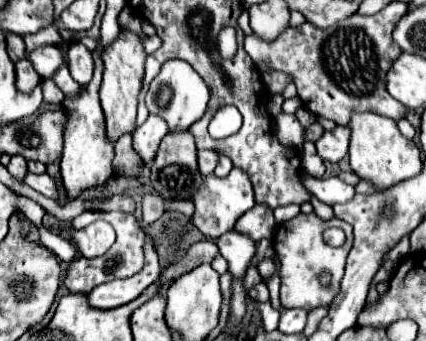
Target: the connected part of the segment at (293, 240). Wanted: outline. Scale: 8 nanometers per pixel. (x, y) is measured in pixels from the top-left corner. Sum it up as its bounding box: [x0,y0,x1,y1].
[274,213,352,307]

